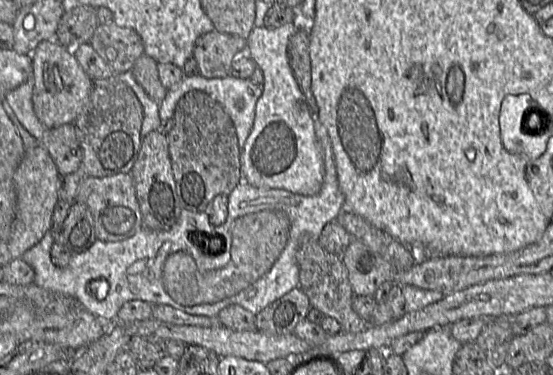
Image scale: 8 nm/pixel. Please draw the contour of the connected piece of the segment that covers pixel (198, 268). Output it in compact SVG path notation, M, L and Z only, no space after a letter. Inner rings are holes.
M317 106L317 111L312 111L312 118L313 118L313 122L314 122L314 129L315 129L316 137L317 137L317 139L320 142L321 147L322 147L322 156L323 156L323 161L324 161L324 179L323 179L321 189L317 194L315 194L313 196L305 196L305 195L294 194L294 193L292 193L288 190L284 190L284 189L260 188L260 187L252 186L252 185L248 184L245 180L241 179L240 182L237 184L237 186L231 191L231 193L228 194L227 217L226 217L226 220L223 224L218 225L218 226L212 225L209 221L208 215L204 211L202 211L202 212L192 212L192 211L189 211L187 209L182 209L178 221L169 230L167 230L167 231L153 231L153 230L149 230L149 229L146 229L146 228L142 228L141 230L139 230L132 237L130 237L126 240L117 241L117 242L104 242L104 241L96 239L96 241L91 245L91 247L89 247L84 252L82 252L82 253L72 253L69 264L64 268L59 268L59 267L55 266L52 263L51 248L52 248L52 245L54 244L54 240L53 240L52 233L51 233L51 230L50 230L44 235L44 237L36 245L34 245L32 248L28 249L21 257L34 270L34 273L35 273L34 284L36 284L37 286L39 286L41 288L44 288L46 290L55 291L57 293L65 294L65 295L68 295L68 296L71 296L71 297L75 298L76 300L78 300L81 303L81 305L85 309L87 309L90 313L95 315L97 318L99 318L103 322L115 322L116 319L117 319L117 313L120 310L120 308L123 306L123 304L128 302L128 301L132 301L132 300L141 300L141 301L147 302L147 303L150 303L152 305L169 305L169 306L171 306L175 309L178 309L180 311L183 311L183 312L191 314L191 315L199 315L199 316L207 316L207 317L218 316L219 312L223 308L225 308L225 307L227 307L231 304L240 305L243 308L250 311L251 313L253 313L254 315L258 314L261 310L263 310L269 304L271 304L274 301L278 300L279 298L281 298L283 295L285 295L286 293L288 293L292 289L294 289L296 287L299 287L299 268L298 268L297 259L296 259L296 253L297 253L297 249L298 249L298 239L299 239L299 237L304 233L309 233L313 237L319 237L322 230L323 230L323 228L324 228L324 226L327 223L329 223L333 220L336 220L337 216L344 209L345 197L344 197L343 193L341 192L341 190L339 188L337 172L336 172L336 166L335 166L333 150L332 150L332 143L331 143L330 137L328 135L328 132L327 132L325 126L321 123L321 121L319 119L318 106ZM214 234L221 234L221 235L224 236L224 238L226 239L227 249L225 249L224 252L221 255L218 255L216 257L209 257L209 255L207 255L207 254L210 254L211 252L208 251L208 249L206 248L205 243L204 243L204 239L206 239L208 241L208 239L210 239L210 237L213 236Z

